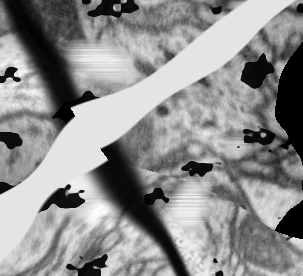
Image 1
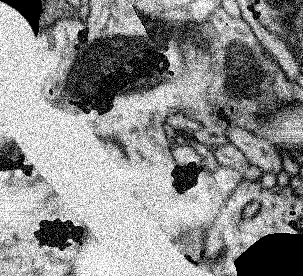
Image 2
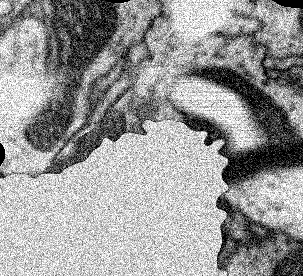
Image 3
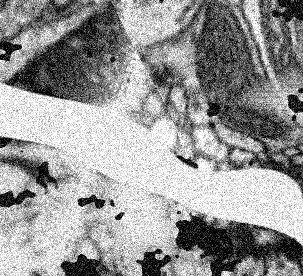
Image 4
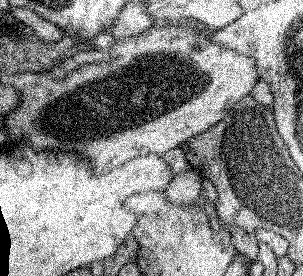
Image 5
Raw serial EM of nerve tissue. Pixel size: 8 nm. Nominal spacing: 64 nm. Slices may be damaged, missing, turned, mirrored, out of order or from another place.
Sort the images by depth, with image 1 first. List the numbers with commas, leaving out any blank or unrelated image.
1, 2, 3, 4, 5

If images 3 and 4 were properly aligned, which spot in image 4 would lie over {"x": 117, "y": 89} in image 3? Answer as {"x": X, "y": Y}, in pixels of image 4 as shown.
{"x": 234, "y": 6}

